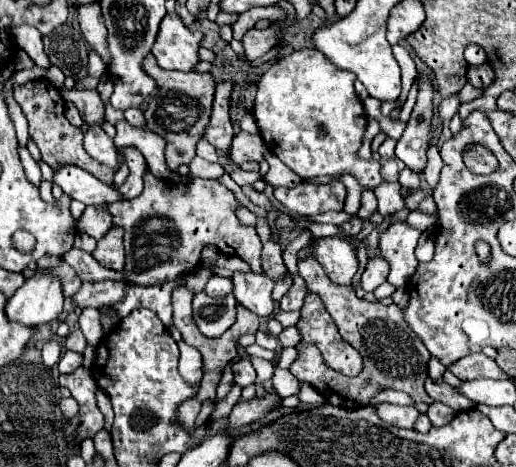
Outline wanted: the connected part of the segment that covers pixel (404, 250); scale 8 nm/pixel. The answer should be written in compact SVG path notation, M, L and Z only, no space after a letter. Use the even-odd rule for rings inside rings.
M397 220L379 238L379 254L391 266L391 274L387 280L397 288L407 286L411 276L415 274L415 268L419 264L415 258L419 236L421 230Z

